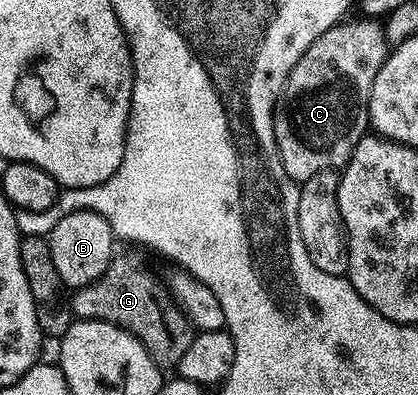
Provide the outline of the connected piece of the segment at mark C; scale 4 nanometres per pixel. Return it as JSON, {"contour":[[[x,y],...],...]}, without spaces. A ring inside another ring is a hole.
{"contour":[[[357,16],[354,22],[349,21],[342,20],[327,28],[303,52],[283,92],[283,102],[289,111],[281,108],[274,115],[281,159],[298,184],[311,180],[315,172],[344,167],[353,155],[355,144],[370,129],[369,93],[391,46],[385,40],[385,27],[380,21],[369,16]]]}

